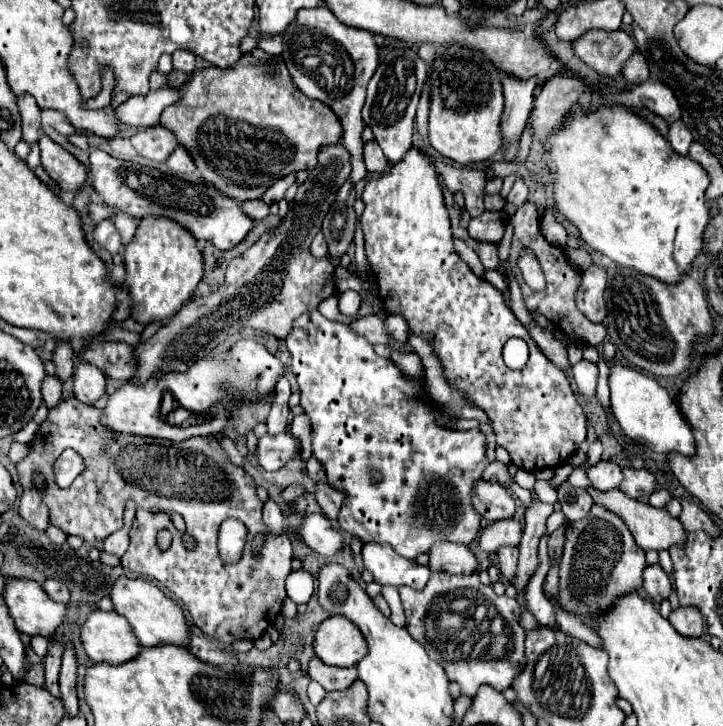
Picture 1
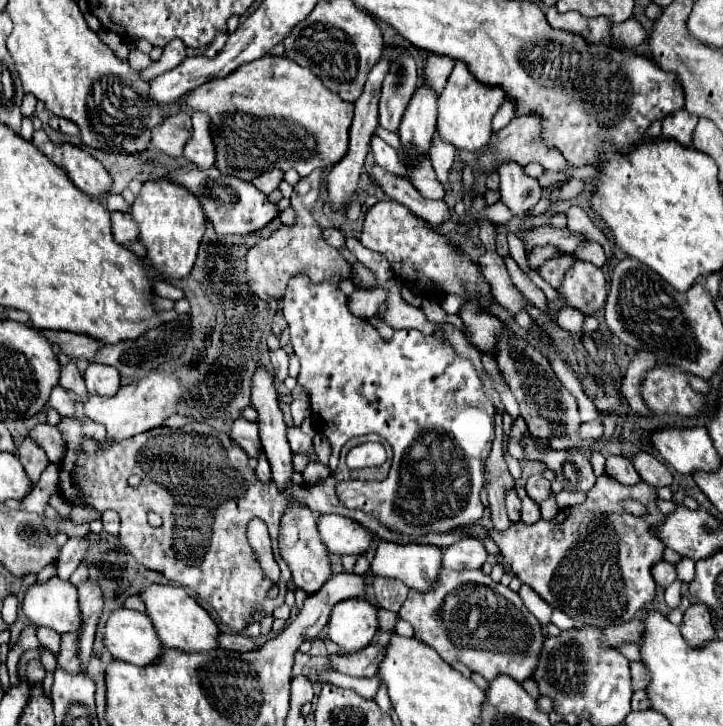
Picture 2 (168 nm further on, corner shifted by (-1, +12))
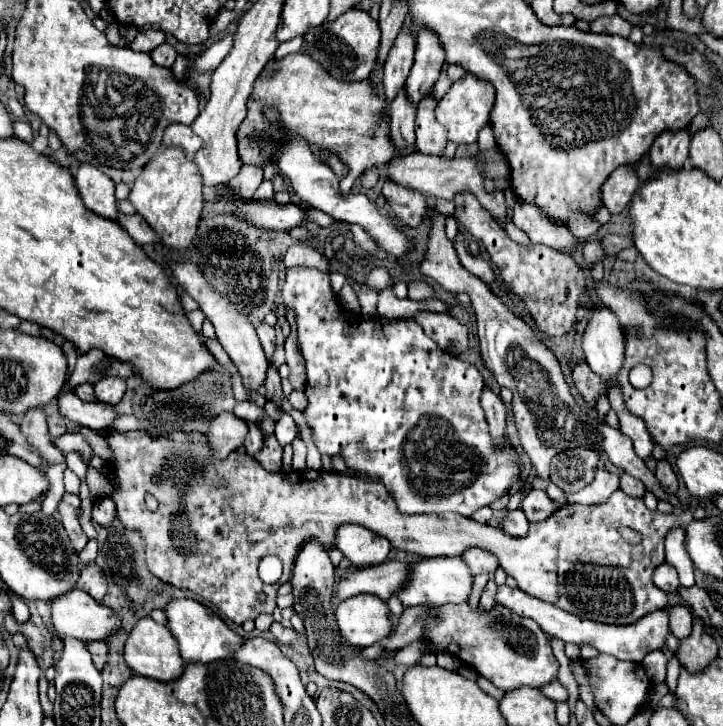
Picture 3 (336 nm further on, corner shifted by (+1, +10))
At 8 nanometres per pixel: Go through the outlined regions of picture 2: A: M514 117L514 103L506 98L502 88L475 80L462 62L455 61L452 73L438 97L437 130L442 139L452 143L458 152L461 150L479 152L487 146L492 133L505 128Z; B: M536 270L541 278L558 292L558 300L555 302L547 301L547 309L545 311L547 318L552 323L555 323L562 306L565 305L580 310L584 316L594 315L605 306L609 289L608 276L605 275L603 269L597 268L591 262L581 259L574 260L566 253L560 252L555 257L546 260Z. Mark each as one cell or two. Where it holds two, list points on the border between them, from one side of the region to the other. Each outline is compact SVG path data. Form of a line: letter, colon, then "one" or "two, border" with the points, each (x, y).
A: two, border (507, 99), (499, 106), (491, 118), (490, 125), (493, 131)
B: two, border (575, 260), (564, 271), (562, 279), (556, 288)

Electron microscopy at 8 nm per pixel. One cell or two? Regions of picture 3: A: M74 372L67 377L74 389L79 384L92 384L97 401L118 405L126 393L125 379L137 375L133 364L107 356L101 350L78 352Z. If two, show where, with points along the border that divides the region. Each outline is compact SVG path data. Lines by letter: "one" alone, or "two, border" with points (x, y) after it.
A: two, border (124, 379), (118, 376), (102, 376), (92, 384)

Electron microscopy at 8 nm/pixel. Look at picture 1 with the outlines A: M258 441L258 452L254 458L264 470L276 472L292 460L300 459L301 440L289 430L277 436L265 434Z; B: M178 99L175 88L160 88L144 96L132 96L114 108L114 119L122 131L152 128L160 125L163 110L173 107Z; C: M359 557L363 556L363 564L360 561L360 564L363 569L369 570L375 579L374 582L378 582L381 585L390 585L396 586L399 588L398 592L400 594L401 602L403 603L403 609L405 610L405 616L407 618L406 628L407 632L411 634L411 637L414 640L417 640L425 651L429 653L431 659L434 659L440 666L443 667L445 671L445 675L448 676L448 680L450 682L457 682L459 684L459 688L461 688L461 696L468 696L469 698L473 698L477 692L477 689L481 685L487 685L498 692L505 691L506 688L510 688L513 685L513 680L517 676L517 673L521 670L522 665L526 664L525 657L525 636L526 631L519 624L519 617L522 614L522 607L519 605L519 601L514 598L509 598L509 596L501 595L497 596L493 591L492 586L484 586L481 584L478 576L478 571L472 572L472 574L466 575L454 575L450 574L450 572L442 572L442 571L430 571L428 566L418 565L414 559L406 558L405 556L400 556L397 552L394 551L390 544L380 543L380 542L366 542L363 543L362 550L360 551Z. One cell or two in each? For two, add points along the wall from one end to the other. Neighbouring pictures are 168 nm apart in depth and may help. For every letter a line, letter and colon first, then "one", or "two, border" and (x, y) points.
A: one
B: one
C: two, border (431, 572), (421, 589), (415, 589), (409, 585), (402, 585), (399, 588)

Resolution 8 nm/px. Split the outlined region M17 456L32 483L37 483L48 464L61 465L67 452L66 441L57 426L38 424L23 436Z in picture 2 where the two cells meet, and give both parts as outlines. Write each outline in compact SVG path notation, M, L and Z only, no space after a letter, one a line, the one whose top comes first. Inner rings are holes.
M48 423L38 424L28 433L43 448L51 463L61 465L65 452L67 452L67 446L57 426Z
M26 433L23 437L24 440L17 448L16 453L22 467L25 468L32 483L35 484L48 464L51 464L51 461L43 448L37 444L37 441L33 440L29 433Z

